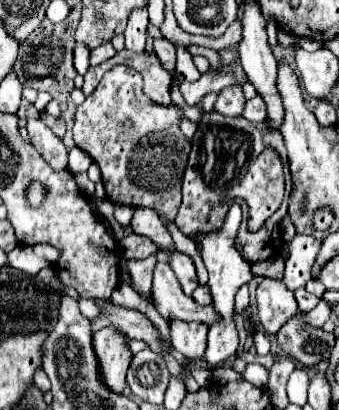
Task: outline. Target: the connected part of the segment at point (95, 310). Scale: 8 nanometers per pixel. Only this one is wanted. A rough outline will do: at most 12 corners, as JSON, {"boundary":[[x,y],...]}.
{"boundary":[[80,301],[80,311],[92,323],[102,315],[102,309],[92,301]]}

